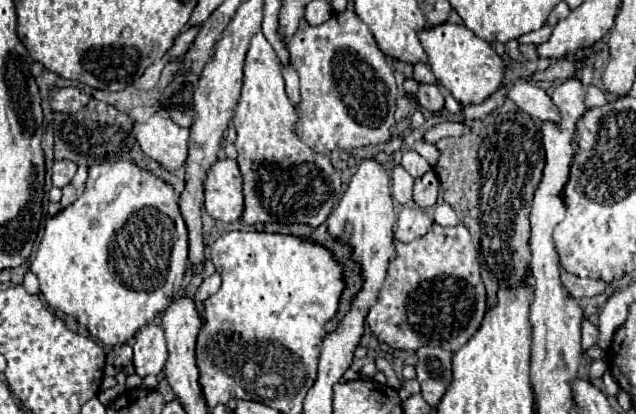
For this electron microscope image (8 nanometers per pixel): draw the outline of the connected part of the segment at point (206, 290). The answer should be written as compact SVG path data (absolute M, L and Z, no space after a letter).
M218 273L210 275L208 279L204 279L204 281L202 281L202 285L198 287L198 291L196 291L196 295L194 295L194 305L198 307L200 317L202 317L204 301L206 301L210 295L214 295L218 289L220 289L220 275L218 275Z

